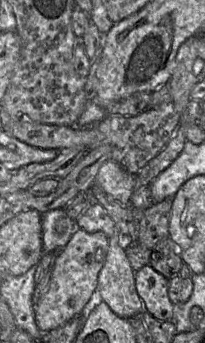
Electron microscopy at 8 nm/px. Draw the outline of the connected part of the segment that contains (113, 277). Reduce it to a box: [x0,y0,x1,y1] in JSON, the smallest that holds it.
[96,232,144,318]

